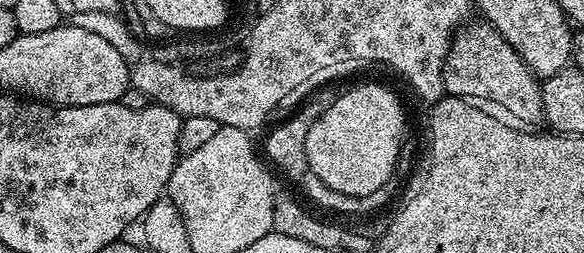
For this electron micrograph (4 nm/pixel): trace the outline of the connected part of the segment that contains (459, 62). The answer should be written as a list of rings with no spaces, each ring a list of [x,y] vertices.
[[[469,21],[452,36],[452,43],[444,61],[445,95],[469,100],[485,98],[486,101],[509,110],[517,118],[517,123],[543,123],[545,114],[540,91],[541,79],[495,28],[488,25],[487,21],[479,21]]]

